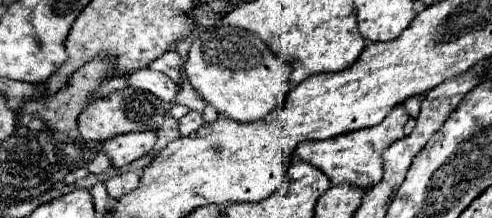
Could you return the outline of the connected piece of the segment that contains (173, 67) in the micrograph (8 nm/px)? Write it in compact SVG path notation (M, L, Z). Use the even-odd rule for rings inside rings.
M170 50L170 52L166 52L164 56L160 56L158 60L154 60L150 68L156 70L156 72L166 74L166 76L172 78L176 84L180 84L180 66L182 66L182 58L178 56L176 50Z

